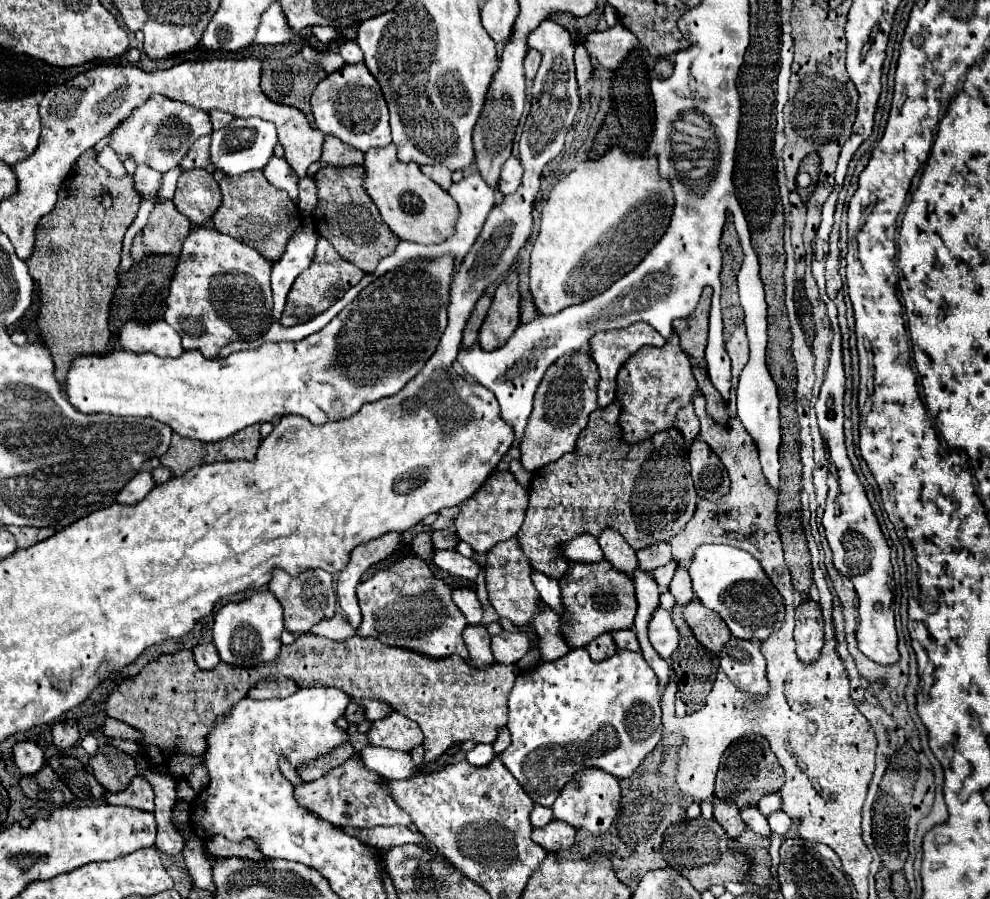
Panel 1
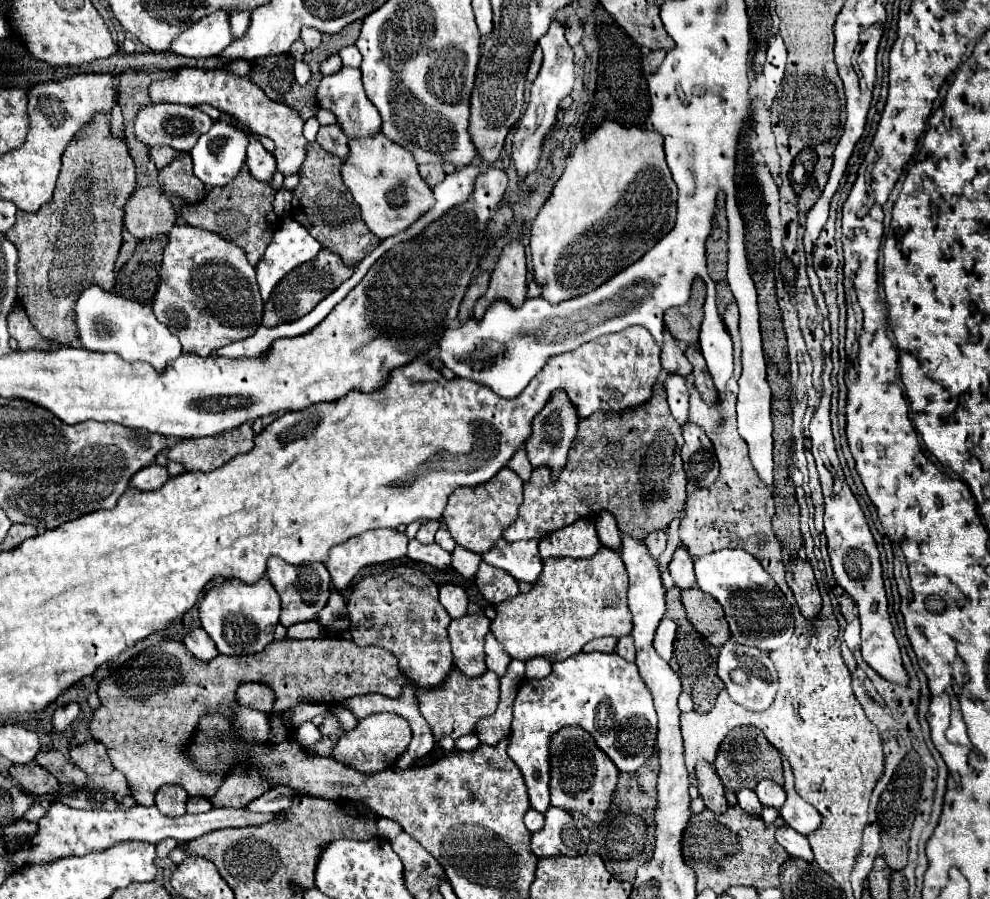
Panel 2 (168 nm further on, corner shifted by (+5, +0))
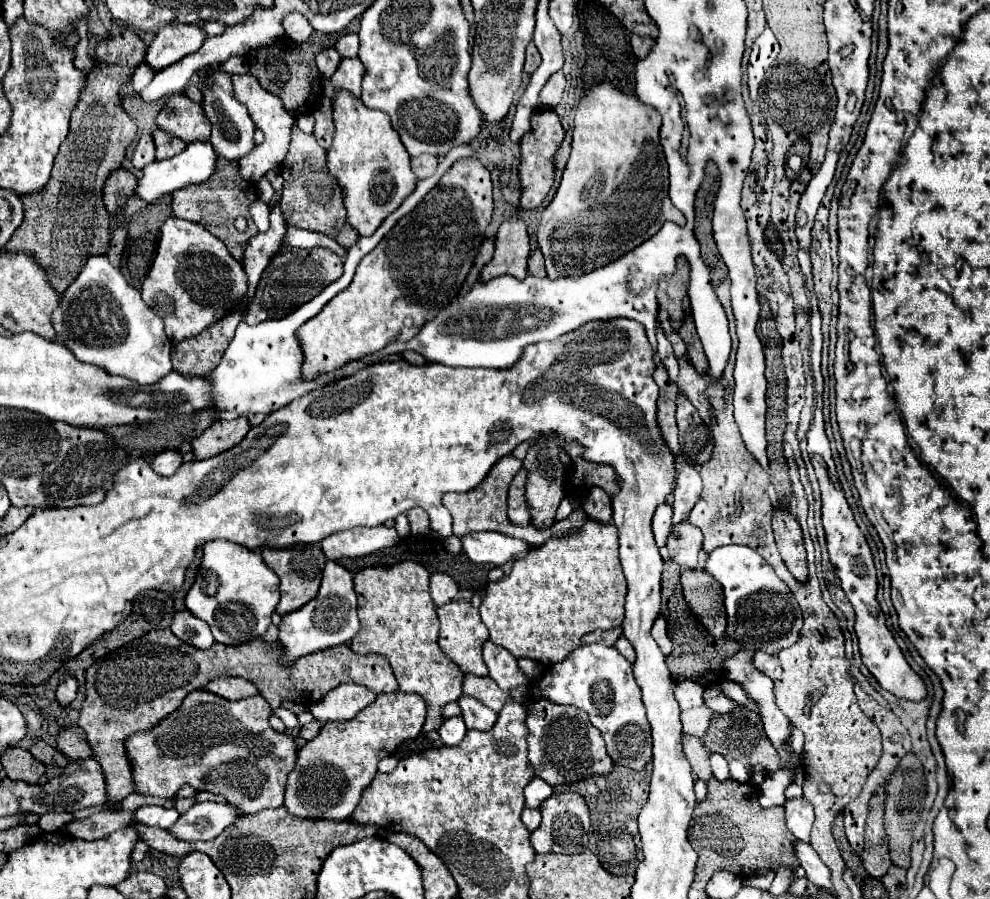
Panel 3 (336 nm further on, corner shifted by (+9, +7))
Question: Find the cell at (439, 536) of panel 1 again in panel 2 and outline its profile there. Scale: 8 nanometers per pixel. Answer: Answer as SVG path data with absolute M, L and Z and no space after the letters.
M427 521L421 525L421 529L417 531L417 541L419 543L431 543L435 539L435 531L439 529L439 523L437 521Z

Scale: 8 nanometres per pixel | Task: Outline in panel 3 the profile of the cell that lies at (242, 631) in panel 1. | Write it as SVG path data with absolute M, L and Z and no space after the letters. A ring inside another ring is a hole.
M211 540L203 544L203 558L195 582L185 596L185 608L211 626L215 642L243 644L259 638L269 628L277 602L279 578L259 552L251 552L229 540ZM227 556L235 558L227 560Z

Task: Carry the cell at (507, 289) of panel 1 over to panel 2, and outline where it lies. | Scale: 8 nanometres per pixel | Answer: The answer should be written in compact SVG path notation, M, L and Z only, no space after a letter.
M511 241L501 251L501 257L491 273L491 283L487 293L477 301L473 317L481 319L487 311L487 305L493 301L507 301L511 307L519 309L525 303L527 285L525 285L527 265L525 265L525 249L519 241Z

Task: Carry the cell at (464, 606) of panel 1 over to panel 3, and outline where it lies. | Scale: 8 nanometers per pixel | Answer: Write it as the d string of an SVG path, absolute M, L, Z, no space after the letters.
M445 572L431 574L429 582L431 582L431 584L429 584L429 588L431 588L429 592L431 592L431 598L433 598L433 602L435 602L437 606L443 606L443 604L451 602L451 600L457 596L457 592L459 592L455 580L453 580L451 576L447 576Z

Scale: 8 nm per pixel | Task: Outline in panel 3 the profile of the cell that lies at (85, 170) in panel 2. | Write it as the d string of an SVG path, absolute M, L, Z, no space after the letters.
M113 24L109 28L109 36L99 40L95 64L97 68L87 74L87 84L83 92L79 94L79 102L73 108L71 122L69 122L69 134L65 142L61 144L61 150L55 158L55 166L51 170L51 178L45 184L43 192L33 192L27 196L21 196L23 208L25 208L25 220L23 224L13 232L11 240L7 242L9 252L27 252L37 258L37 262L47 270L49 282L63 294L63 290L77 278L81 268L85 266L85 260L93 254L105 254L109 250L109 232L107 232L107 210L103 206L103 184L107 176L121 166L125 158L125 150L131 146L137 126L135 122L123 112L121 108L121 90L131 82L131 76L135 68L145 58L145 42L141 36L127 28Z

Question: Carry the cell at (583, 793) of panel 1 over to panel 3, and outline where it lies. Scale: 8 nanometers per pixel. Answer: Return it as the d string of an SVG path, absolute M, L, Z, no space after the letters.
M535 700L527 710L529 728L529 762L535 768L535 774L551 786L577 782L593 774L609 774L613 760L605 750L601 732L589 722L589 716L575 706L551 704L547 700Z

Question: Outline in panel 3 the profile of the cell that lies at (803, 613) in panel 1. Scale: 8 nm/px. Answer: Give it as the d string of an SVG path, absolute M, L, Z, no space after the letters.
M775 508L773 510L773 534L781 558L789 572L799 580L807 580L807 560L805 560L805 546L799 522L791 514L789 508Z

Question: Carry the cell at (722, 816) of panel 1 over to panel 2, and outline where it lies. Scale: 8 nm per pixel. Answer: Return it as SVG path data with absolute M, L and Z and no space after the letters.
M699 763L697 765L697 781L699 781L699 793L705 801L705 807L713 813L719 813L719 815L727 813L729 803L725 799L723 783L709 763Z

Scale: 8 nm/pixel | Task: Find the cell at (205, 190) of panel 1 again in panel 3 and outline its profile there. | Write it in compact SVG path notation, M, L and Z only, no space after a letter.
M161 128L153 130L153 142L155 142L155 148L157 148L157 158L159 160L175 156L175 154L183 152L183 148L187 146L183 140L179 140L177 136L171 136L169 132L163 132Z

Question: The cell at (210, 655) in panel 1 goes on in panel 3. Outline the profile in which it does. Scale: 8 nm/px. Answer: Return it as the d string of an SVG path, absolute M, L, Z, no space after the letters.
M179 610L173 616L173 620L171 620L171 632L179 640L183 640L183 642L187 642L187 644L191 644L195 648L201 648L201 650L209 648L215 642L213 636L211 636L211 630L207 628L207 622L199 620L189 610Z

